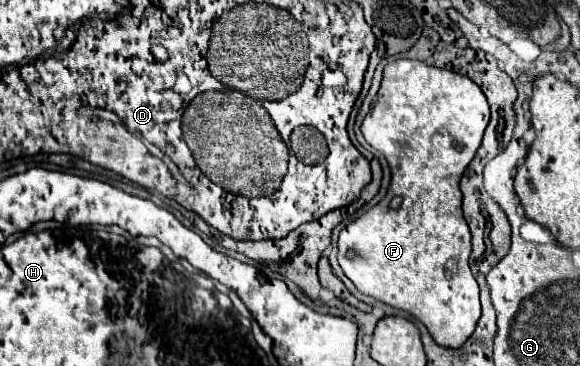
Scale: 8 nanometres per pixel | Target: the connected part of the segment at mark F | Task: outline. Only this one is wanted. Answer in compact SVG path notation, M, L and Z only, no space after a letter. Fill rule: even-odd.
M399 58L395 62L389 62L385 66L385 70L383 70L383 80L381 80L381 88L379 88L379 92L375 96L373 110L371 110L371 114L365 116L365 120L361 124L361 132L363 132L365 140L387 158L387 162L391 166L391 174L393 174L391 176L391 186L389 186L389 192L385 194L385 198L377 206L373 206L363 216L353 220L339 234L339 266L343 268L345 276L357 286L357 290L367 294L367 296L373 296L373 298L377 298L377 300L381 300L381 302L385 302L389 306L407 310L419 322L423 322L427 326L427 330L431 332L433 340L439 346L445 346L445 348L461 348L465 344L465 340L473 334L473 330L477 326L477 320L481 316L479 286L477 286L477 280L473 278L473 274L469 270L471 232L469 232L467 222L465 222L463 212L461 212L459 180L461 180L465 168L469 166L469 162L473 160L477 148L481 146L481 138L483 138L483 130L487 128L487 122L489 122L489 104L487 104L485 96L481 94L479 86L475 82L471 82L467 76L461 76L461 74L449 72L449 70L441 70L441 68L435 68L435 66L427 66L425 62L419 62L419 60L407 60L407 58L403 60L403 58Z

